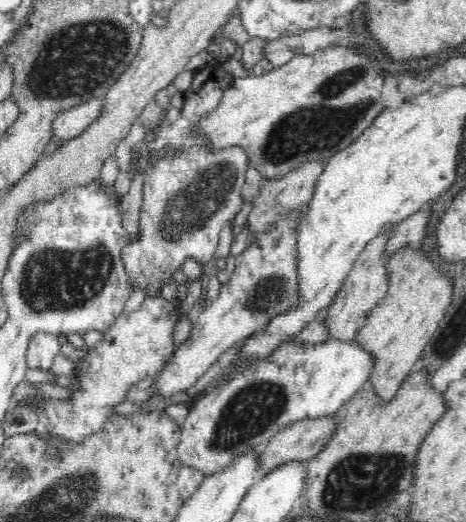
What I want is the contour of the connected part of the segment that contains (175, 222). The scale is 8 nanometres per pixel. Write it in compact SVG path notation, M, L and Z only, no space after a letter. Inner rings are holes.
M212 62L207 67L194 73L192 84L183 93L184 104L179 118L171 125L161 129L154 141L148 140L149 148L171 146L175 153L157 161L149 175L143 179L142 205L139 211L139 237L130 241L120 251L120 261L128 281L130 291L143 291L143 297L161 296L163 287L169 281L175 281L175 275L183 269L187 259L195 259L199 267L213 266L213 255L219 245L219 233L227 223L239 214L243 204L242 189L246 181L248 155L243 148L206 149L204 141L192 137L190 127L200 118L199 115L213 109L221 99L223 91L230 87L235 75L227 73L219 62Z

